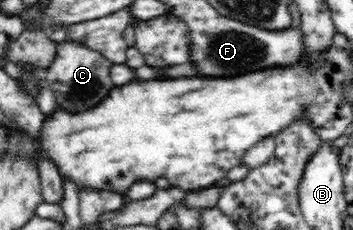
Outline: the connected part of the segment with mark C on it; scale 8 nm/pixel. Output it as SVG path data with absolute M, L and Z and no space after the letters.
M67 40L57 43L57 51L53 64L46 69L45 79L60 108L71 114L79 114L85 110L95 108L103 102L113 85L110 71L114 66L99 51L92 50L79 42Z

